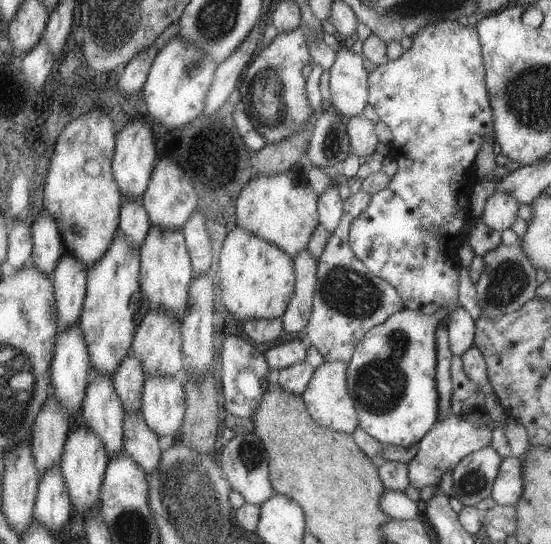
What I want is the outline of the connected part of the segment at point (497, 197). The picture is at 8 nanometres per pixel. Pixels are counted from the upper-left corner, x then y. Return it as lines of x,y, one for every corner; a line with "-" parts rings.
494,191
484,202
480,220
491,229
501,232
517,218
517,203
513,197

